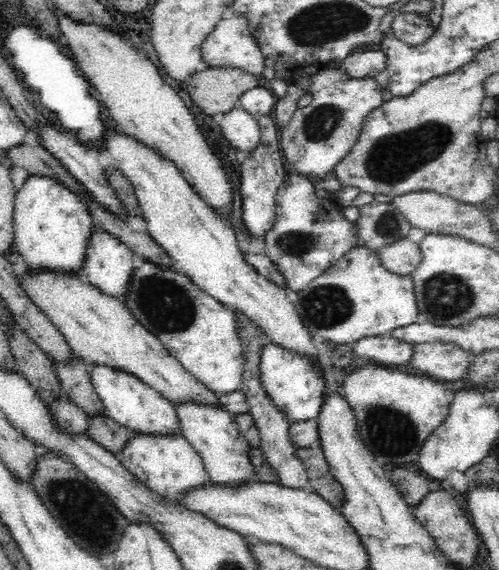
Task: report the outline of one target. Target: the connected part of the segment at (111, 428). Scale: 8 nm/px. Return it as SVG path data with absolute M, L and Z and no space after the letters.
M107 415L89 416L88 423L87 435L90 439L115 456L125 449L129 439L135 435L130 429L119 425Z

